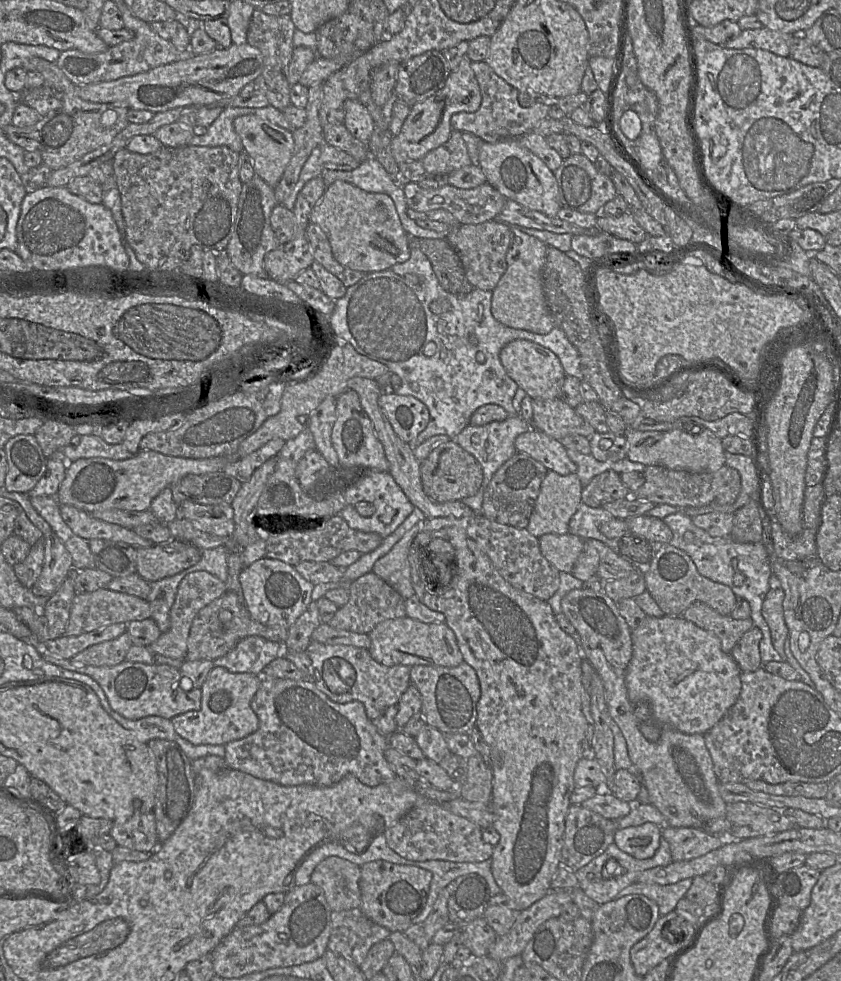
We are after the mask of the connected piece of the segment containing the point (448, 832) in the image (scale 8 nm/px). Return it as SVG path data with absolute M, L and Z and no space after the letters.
M423 801L386 829L384 835L389 848L407 860L478 863L491 859L494 851L494 846L483 841L482 830L466 818L453 814L445 805Z

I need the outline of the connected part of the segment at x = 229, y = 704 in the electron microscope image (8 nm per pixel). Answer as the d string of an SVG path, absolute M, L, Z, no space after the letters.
M214 666L201 686L201 707L198 711L188 711L170 719L178 735L194 745L225 745L254 733L259 727L259 719L251 708L262 676L251 673L233 673L221 666Z

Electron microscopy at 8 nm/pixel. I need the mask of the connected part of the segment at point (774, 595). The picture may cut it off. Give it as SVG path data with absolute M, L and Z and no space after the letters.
M772 573L769 580L769 591L762 605L763 617L769 626L772 644L786 661L784 652L785 638L788 636L788 627L784 620L783 610L784 590L778 577Z

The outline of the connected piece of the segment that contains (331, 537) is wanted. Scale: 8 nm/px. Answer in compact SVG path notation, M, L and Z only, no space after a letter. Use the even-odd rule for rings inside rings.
M335 515L318 528L307 529L301 526L289 526L284 523L275 523L274 527L263 528L276 532L266 534L265 557L281 560L291 566L304 561L331 562L334 558L346 551L358 551L361 555L370 553L378 548L383 539L376 533L364 533L350 528L347 522L340 516ZM278 525L281 529L276 529Z

